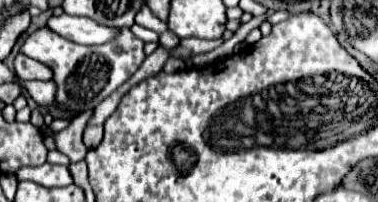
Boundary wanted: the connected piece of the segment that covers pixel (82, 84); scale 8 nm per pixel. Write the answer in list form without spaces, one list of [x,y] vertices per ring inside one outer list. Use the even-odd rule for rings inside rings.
[[[42,27],[24,41],[20,51],[26,57],[32,57],[52,69],[54,83],[56,83],[56,101],[62,103],[72,113],[82,113],[82,111],[94,109],[102,99],[106,99],[126,79],[130,79],[146,57],[144,41],[134,37],[130,29],[124,29],[122,33],[118,33],[116,39],[112,39],[108,43],[90,47],[90,45],[72,43],[72,41],[56,35],[48,27]]]

